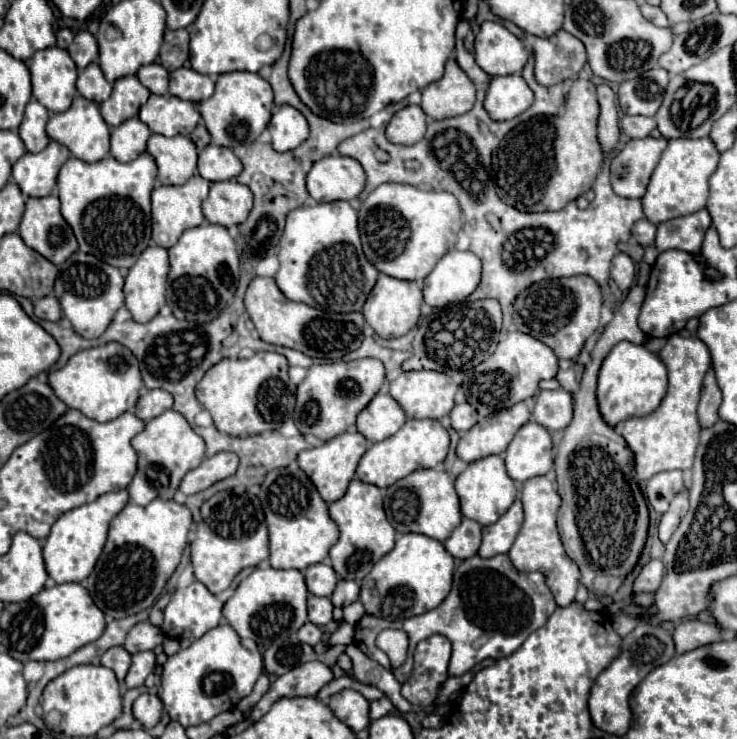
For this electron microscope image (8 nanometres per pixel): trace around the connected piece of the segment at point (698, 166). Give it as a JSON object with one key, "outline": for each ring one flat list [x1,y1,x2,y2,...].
{"outline":[[674,138,668,140,668,146,652,172,652,182,648,184,648,190,642,198,644,214,650,222,660,224,668,218,692,214,706,206,708,200,708,178,718,166,720,152,716,150,716,144,712,138]]}

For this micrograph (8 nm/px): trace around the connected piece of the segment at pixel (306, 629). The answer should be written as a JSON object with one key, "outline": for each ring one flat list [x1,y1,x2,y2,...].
{"outline":[[306,622,306,624,298,630,298,638,300,638,300,642,306,642,306,644,310,644,310,646,316,646,316,644,322,640,322,630,320,630,316,624]]}

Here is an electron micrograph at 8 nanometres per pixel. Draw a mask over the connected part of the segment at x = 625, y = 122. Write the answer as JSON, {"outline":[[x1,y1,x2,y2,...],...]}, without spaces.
{"outline":[[624,116,620,126,628,138,646,138,656,128,656,120,646,116]]}

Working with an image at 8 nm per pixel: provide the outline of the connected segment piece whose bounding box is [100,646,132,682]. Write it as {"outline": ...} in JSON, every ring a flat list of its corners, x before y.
{"outline":[[114,646,114,648,108,650,106,654,102,654,100,662,102,662,102,666,114,670,116,678,118,678,120,682,124,682,126,672,128,672,128,668,130,668,130,664,132,664,132,654,126,652,126,648,122,648,122,646]]}

